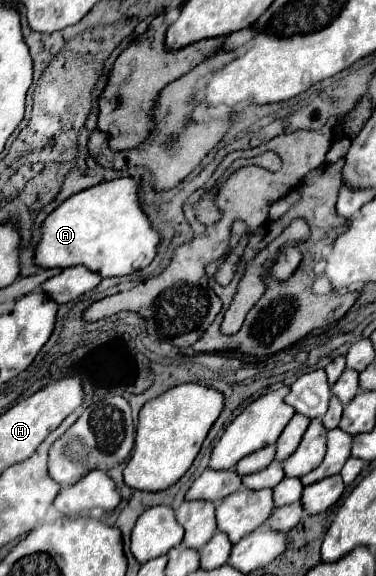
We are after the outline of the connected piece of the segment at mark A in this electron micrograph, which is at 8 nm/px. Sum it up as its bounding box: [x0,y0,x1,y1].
[36,177,160,277]

